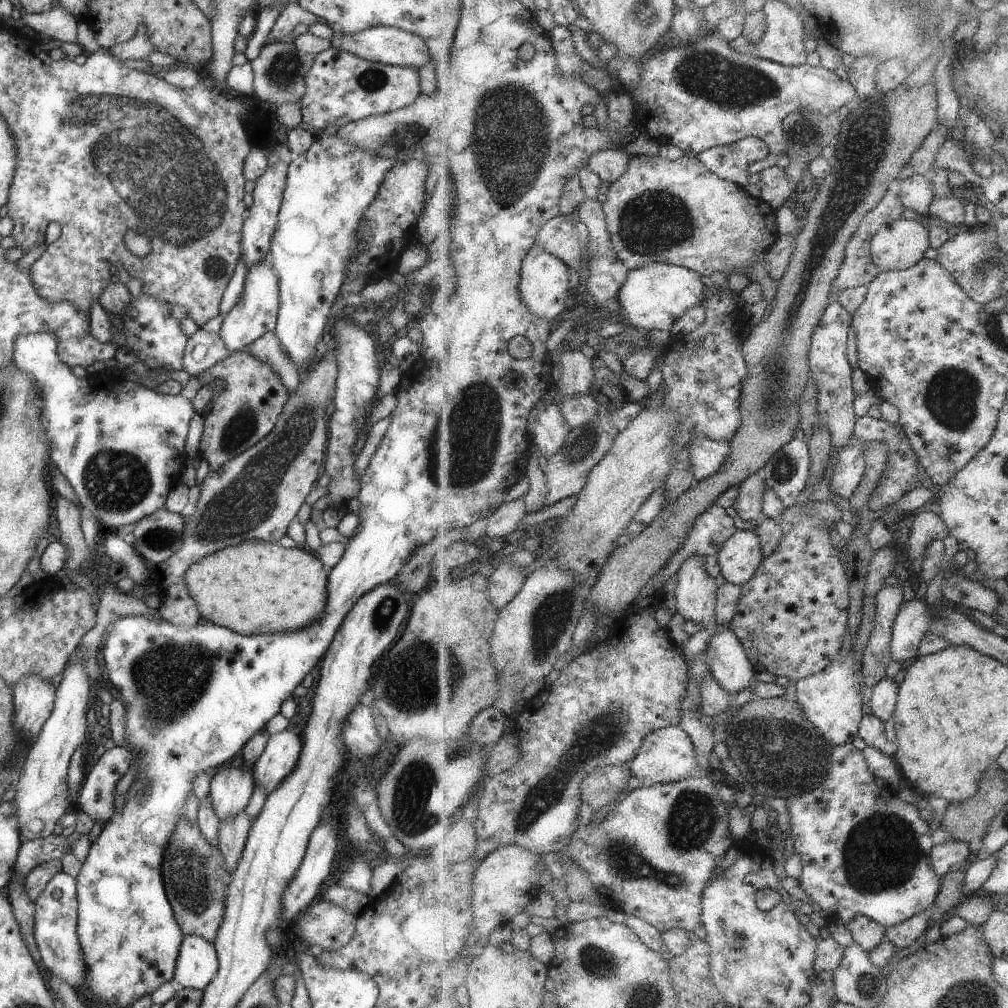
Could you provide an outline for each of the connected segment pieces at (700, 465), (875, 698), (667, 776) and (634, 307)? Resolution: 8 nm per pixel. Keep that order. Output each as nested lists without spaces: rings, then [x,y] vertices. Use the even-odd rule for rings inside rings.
[[[699,438],[699,444],[693,446],[693,478],[695,482],[715,476],[731,454],[730,442],[715,441],[711,438]]]
[[[886,677],[882,682],[879,682],[871,688],[872,695],[867,704],[867,711],[883,722],[894,719],[897,711],[899,688],[900,684],[897,684],[893,678]]]
[[[671,726],[649,734],[644,746],[641,746],[638,758],[629,763],[632,774],[645,783],[650,780],[654,784],[677,783],[686,779],[692,770],[697,770],[697,752],[689,737],[690,731],[685,731],[680,726]]]
[[[667,263],[649,264],[627,274],[627,282],[621,286],[619,294],[629,324],[633,324],[635,328],[645,328],[647,332],[650,330],[671,332],[679,318],[683,318],[695,306],[701,306],[707,298],[701,274],[683,266]]]

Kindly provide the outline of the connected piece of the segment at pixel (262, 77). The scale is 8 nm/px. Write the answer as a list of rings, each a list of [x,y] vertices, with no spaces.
[[[268,40],[257,57],[250,61],[252,70],[252,95],[257,99],[279,106],[284,103],[297,103],[305,92],[303,76],[311,66],[313,55],[303,54],[293,48],[293,43]]]

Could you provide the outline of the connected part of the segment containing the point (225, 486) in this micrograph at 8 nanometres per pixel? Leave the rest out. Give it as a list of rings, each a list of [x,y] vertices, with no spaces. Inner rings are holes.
[[[333,349],[323,354],[321,360],[314,360],[300,377],[299,386],[295,394],[288,394],[288,400],[283,406],[283,411],[275,422],[273,429],[264,438],[261,438],[250,448],[240,454],[221,462],[218,470],[210,470],[199,484],[199,496],[195,502],[192,513],[183,520],[183,529],[180,535],[180,546],[167,560],[156,564],[155,572],[149,572],[150,579],[157,582],[161,594],[159,615],[175,626],[195,626],[201,614],[197,612],[197,602],[189,596],[185,586],[185,572],[197,560],[213,554],[221,548],[239,544],[242,541],[257,540],[277,544],[286,535],[289,524],[296,517],[301,503],[312,492],[318,477],[323,469],[324,455],[328,438],[328,419],[325,415],[325,404],[333,397],[333,384],[337,374],[337,360]]]

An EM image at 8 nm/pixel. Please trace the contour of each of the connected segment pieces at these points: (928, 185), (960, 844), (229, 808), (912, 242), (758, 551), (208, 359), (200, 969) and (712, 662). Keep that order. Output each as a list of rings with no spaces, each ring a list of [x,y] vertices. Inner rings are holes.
[[[913,175],[900,181],[899,186],[898,197],[903,206],[922,217],[930,215],[929,208],[935,198],[931,180],[922,175]]]
[[[959,840],[945,841],[932,849],[932,864],[936,874],[943,878],[952,871],[956,871],[971,854],[967,842]]]
[[[224,765],[211,774],[209,806],[217,816],[217,822],[227,822],[235,814],[243,812],[253,792],[250,772]]]
[[[893,219],[871,240],[873,262],[882,272],[908,270],[925,260],[929,227],[913,220]]]
[[[741,526],[738,532],[725,542],[716,559],[727,583],[745,586],[756,577],[757,570],[760,570],[764,562],[760,536],[752,526]]]
[[[199,327],[186,340],[181,369],[190,377],[195,377],[229,354],[232,352],[225,350],[218,334],[206,332]]]
[[[185,936],[177,950],[171,982],[178,988],[202,991],[213,979],[217,968],[213,944],[205,942],[201,936]]]
[[[730,629],[721,630],[711,638],[706,660],[715,680],[729,694],[749,689],[757,676],[741,640]]]

